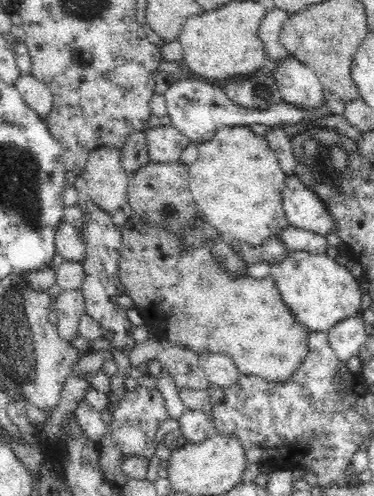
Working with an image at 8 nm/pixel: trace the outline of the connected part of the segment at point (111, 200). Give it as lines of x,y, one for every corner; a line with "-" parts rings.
96,148
90,152
82,174
93,204
110,214
127,202
129,174
121,166
120,156
116,148

